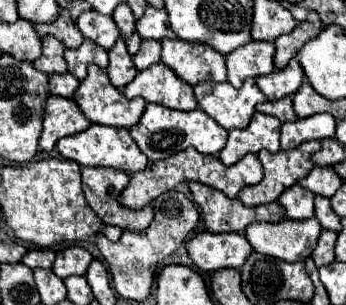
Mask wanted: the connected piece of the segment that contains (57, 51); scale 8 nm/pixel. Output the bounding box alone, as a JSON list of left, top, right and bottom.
[33,34,67,74]

